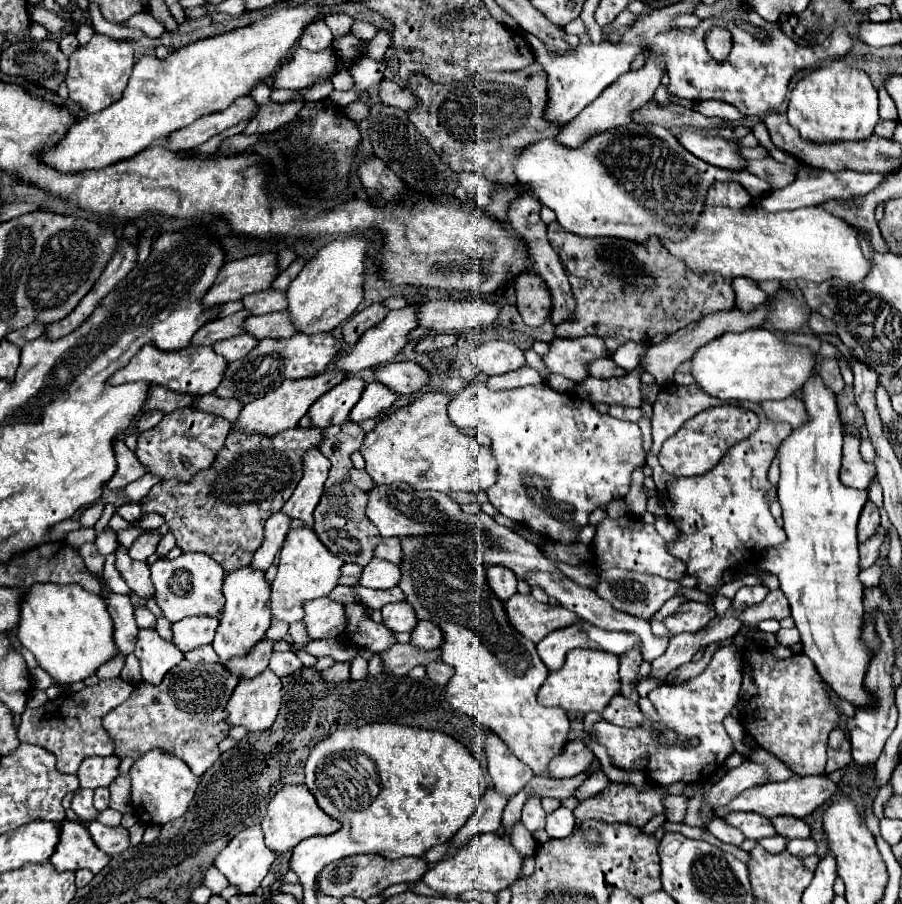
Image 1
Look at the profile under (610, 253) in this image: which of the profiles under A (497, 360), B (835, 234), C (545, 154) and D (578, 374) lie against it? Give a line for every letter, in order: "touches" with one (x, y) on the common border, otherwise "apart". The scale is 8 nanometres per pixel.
A: apart
B: touches (687, 266)
C: touches (604, 236)
D: touches (583, 336)

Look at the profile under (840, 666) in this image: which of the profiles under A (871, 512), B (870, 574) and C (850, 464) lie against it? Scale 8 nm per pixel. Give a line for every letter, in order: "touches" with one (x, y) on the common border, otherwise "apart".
A: touches (858, 521)
B: touches (860, 580)
C: touches (840, 469)

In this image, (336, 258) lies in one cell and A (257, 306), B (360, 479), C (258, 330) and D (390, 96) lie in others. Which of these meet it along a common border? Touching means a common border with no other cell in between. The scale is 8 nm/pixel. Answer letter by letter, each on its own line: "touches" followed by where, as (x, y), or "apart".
A: touches (284, 301)
B: apart
C: touches (291, 321)
D: apart

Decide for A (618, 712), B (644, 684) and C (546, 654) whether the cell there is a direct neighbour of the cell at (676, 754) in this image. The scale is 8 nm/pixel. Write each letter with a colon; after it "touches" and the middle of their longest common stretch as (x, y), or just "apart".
A: touches (623, 725)
B: touches (655, 688)
C: apart

